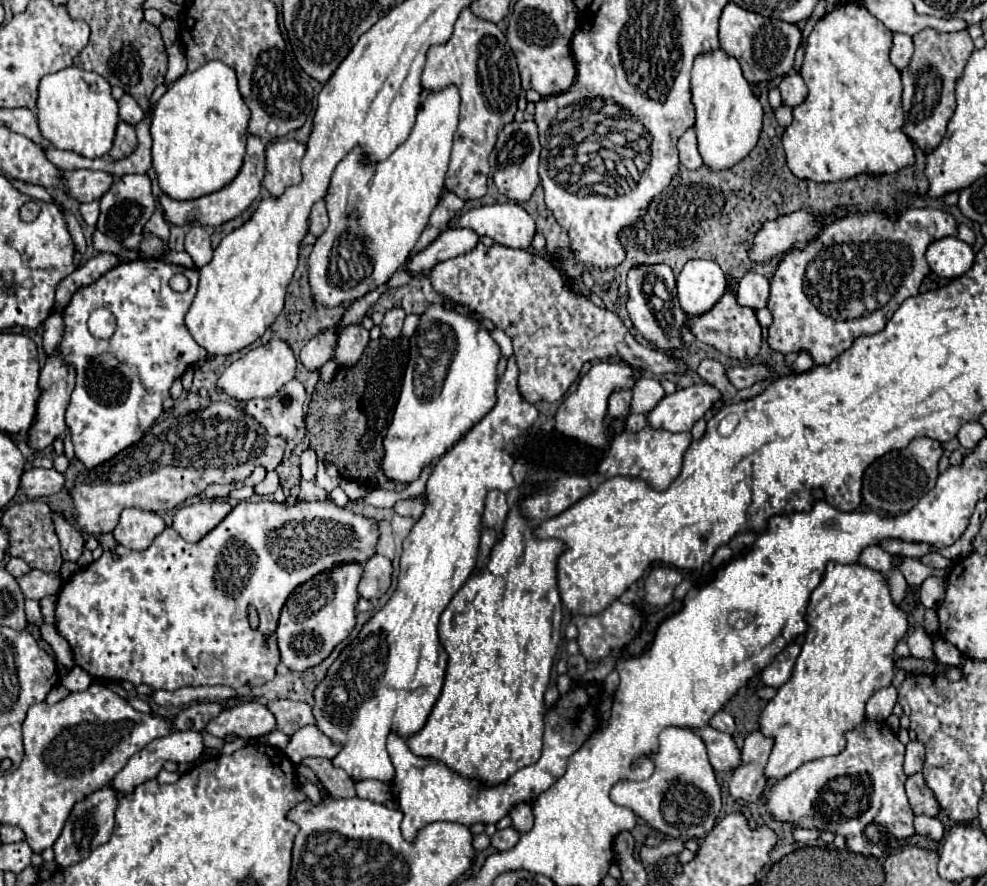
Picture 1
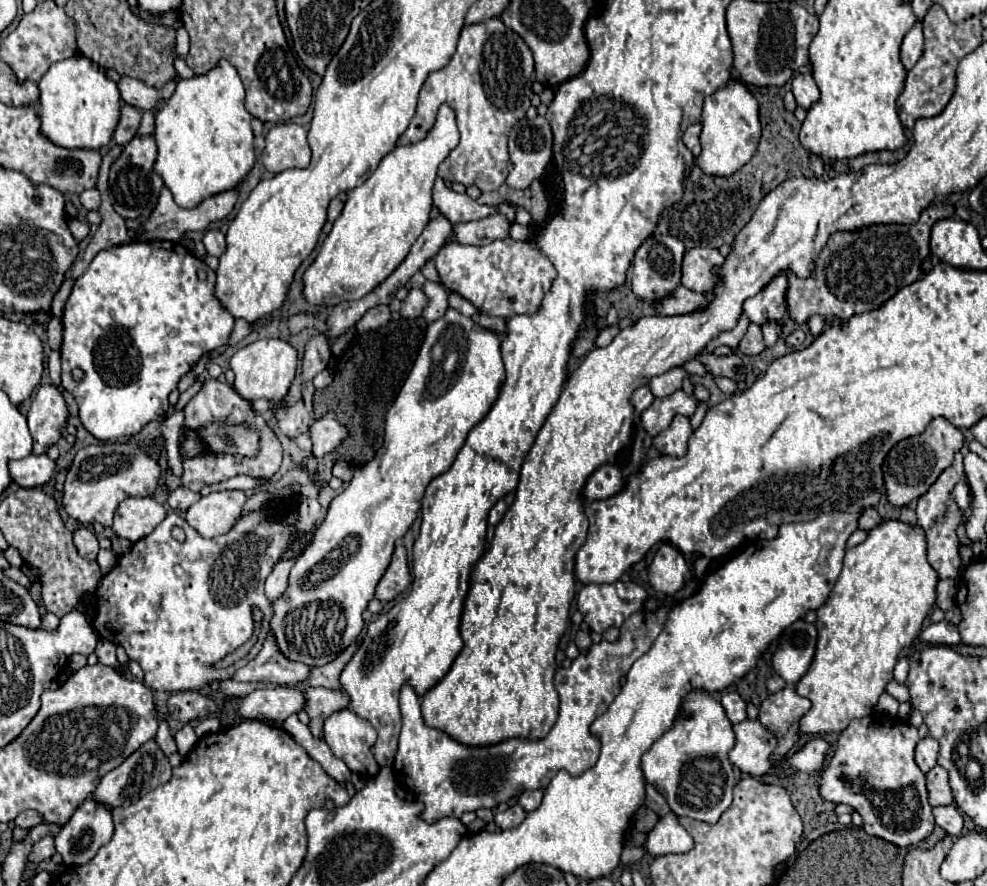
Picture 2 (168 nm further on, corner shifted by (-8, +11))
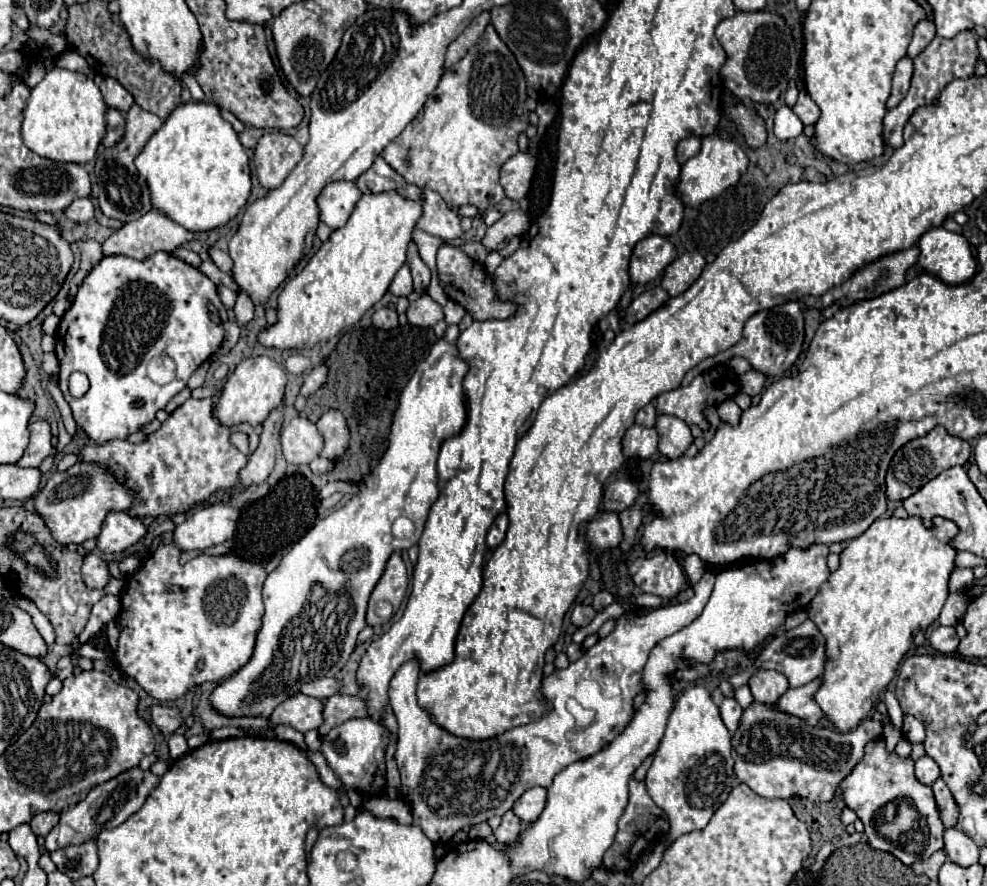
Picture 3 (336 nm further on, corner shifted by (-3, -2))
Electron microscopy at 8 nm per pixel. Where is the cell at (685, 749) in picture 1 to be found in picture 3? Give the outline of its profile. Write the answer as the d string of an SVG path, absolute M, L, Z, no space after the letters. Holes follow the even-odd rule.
M691 686L675 702L665 736L661 738L655 760L645 776L649 796L661 810L665 810L671 822L671 828L665 834L665 846L681 834L707 826L715 810L731 792L731 778L731 734L721 720L719 706L711 700L705 686Z

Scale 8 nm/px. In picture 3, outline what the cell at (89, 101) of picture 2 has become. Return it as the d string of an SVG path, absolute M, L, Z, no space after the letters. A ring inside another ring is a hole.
M55 68L47 72L47 76L31 90L23 108L23 144L49 160L85 164L93 160L105 134L105 108L101 90L91 77L69 70L57 72Z

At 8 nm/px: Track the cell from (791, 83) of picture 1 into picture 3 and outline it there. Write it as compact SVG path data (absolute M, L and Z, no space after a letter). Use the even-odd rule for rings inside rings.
M805 90L799 92L799 100L797 100L793 112L801 118L803 124L815 124L819 120L819 114L821 114L819 106L811 100L811 96Z

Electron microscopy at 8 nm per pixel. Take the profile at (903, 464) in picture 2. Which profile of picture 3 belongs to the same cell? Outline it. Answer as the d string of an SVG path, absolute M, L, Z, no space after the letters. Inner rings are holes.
M935 426L929 434L907 442L905 446L901 446L895 452L891 466L887 470L887 498L889 500L909 498L909 494L917 492L925 482L929 482L943 470L957 466L957 464L965 464L969 460L969 456L971 456L969 442L965 442L957 436L951 436L943 426Z

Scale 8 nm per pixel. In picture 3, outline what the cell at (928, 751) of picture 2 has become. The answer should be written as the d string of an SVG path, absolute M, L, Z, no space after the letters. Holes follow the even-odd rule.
M923 756L923 758L919 758L919 760L915 762L915 776L917 776L917 780L919 780L921 784L931 786L931 784L941 776L941 770L939 770L939 766L935 764L933 758Z

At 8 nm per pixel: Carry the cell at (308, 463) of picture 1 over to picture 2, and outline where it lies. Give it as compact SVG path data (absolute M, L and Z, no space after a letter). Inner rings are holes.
M332 413L324 415L322 419L318 419L312 427L310 427L310 439L312 439L312 455L314 457L324 457L326 453L330 453L336 443L342 441L342 437L346 435L346 429L336 421L336 417Z

